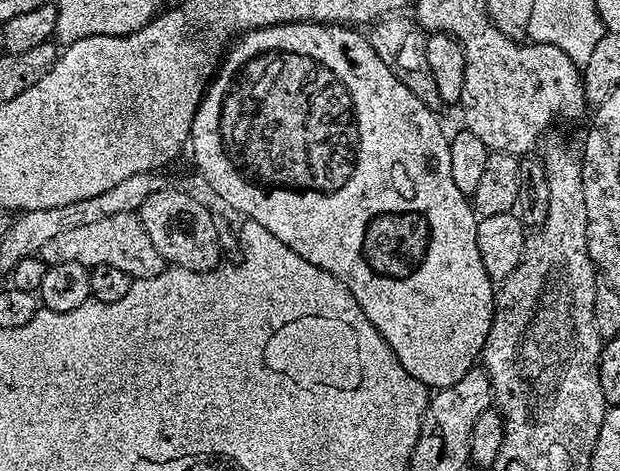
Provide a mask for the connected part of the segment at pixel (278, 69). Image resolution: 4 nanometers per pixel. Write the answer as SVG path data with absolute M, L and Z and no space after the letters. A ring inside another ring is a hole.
M281 23L277 27L256 27L254 31L240 35L227 48L220 62L219 69L215 72L214 79L207 84L207 91L203 95L201 105L193 117L189 151L195 154L195 163L199 166L199 171L203 174L204 181L212 187L211 191L223 197L225 201L229 201L230 205L233 205L233 209L241 212L244 220L252 219L257 221L257 225L265 225L265 229L269 229L269 233L273 233L273 237L277 237L277 241L285 241L285 245L289 245L289 249L293 249L293 253L297 253L297 257L305 257L305 261L309 261L309 265L317 265L317 269L325 269L325 273L337 277L339 283L344 283L347 286L349 293L353 293L357 305L361 305L361 313L365 313L365 317L369 317L373 329L377 329L377 333L381 333L381 337L385 337L389 349L393 349L393 353L397 357L397 361L401 361L405 373L417 377L417 381L421 381L424 387L428 389L448 387L457 381L461 381L461 377L465 377L465 373L469 373L471 368L480 362L483 346L485 345L485 337L489 337L489 329L491 328L493 313L495 312L496 288L491 282L489 273L485 273L485 265L481 265L481 253L477 249L477 225L479 224L479 219L475 214L472 200L468 196L463 195L461 189L457 189L457 184L453 181L453 168L451 168L449 162L449 135L448 132L443 132L443 127L439 124L438 117L435 116L436 112L432 108L426 107L409 89L405 89L405 85L401 85L401 81L391 72L389 65L385 65L385 61L381 61L381 57L377 57L370 38L363 36L362 39L355 31L358 30L352 29L347 25Z

